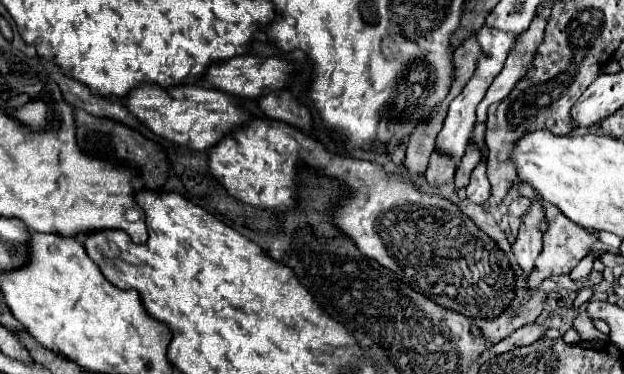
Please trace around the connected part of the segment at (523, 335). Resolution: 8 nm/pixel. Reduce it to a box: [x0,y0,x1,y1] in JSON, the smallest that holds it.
[490,324,546,356]

